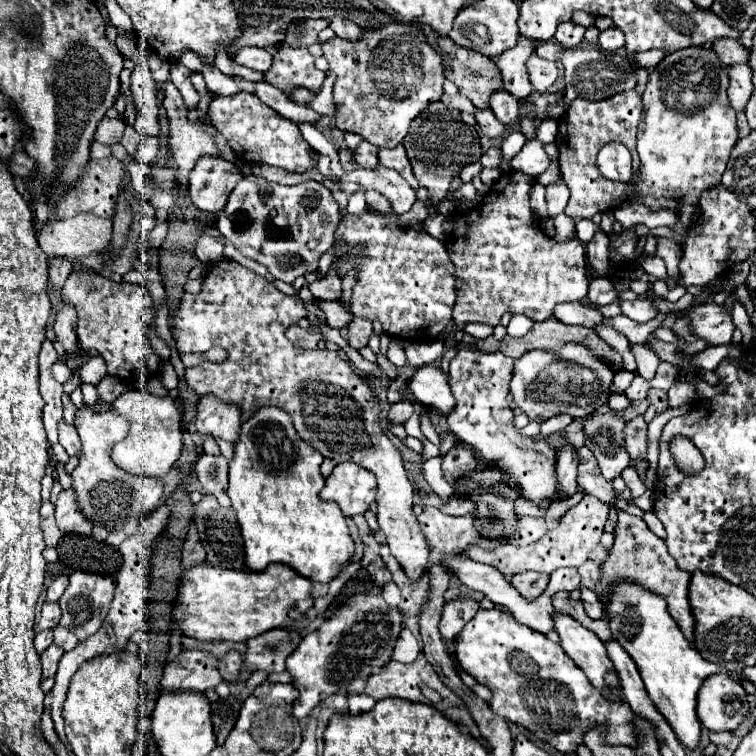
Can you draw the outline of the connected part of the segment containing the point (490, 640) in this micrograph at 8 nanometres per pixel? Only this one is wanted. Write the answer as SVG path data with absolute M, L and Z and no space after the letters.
M479 608L475 618L471 618L455 640L455 658L467 674L479 680L479 684L491 688L493 700L489 706L501 718L525 726L559 752L575 754L581 734L595 724L609 726L609 744L635 746L629 722L633 712L625 698L621 702L603 698L559 644L547 640L545 634L519 624L503 610Z

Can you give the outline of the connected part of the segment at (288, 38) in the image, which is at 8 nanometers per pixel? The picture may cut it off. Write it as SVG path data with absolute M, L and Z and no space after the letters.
M307 18L307 20L293 20L287 24L285 30L285 44L299 48L299 46L313 46L317 44L317 36L319 32L327 26L327 22L323 18Z

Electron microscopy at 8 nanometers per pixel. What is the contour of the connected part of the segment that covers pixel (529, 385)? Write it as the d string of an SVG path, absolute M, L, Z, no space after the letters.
M569 344L569 346L565 346L563 354L551 354L545 350L529 350L525 356L515 360L511 394L513 394L515 406L521 408L529 416L529 420L541 422L555 414L569 414L569 416L577 418L577 416L591 414L597 408L597 396L599 396L599 406L607 402L609 392L611 392L611 380L613 380L611 368L607 368L607 364L603 364L601 360L595 360L595 356L591 356L591 350L587 350L583 346L575 348L573 344Z

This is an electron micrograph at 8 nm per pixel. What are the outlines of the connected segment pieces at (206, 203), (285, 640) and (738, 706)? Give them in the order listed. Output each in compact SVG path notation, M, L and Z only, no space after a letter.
M201 156L197 162L195 162L195 168L189 176L189 196L191 196L191 202L199 208L199 210L205 210L205 212L219 212L225 204L227 204L227 198L231 194L231 190L239 184L239 180L243 178L243 172L223 160L223 158L217 158L217 156Z
M289 628L263 632L247 642L249 648L243 656L243 666L249 672L283 672L287 656L297 648L299 642L299 632L291 632Z
M715 674L699 690L697 712L701 724L711 732L733 732L749 712L747 692L741 680Z

